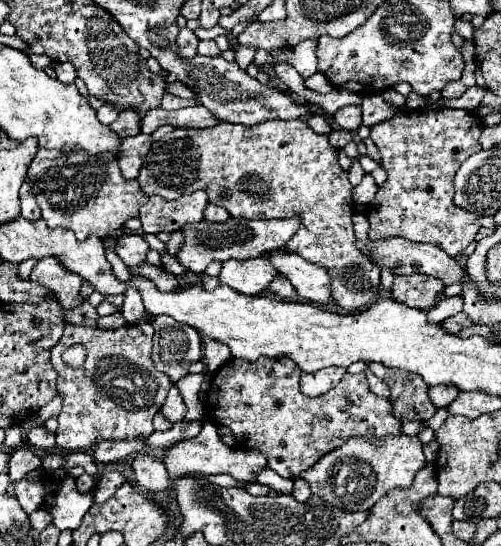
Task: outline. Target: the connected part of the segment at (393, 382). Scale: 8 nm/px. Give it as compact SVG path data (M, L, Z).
M366 364L378 378L384 380L384 384L388 384L392 416L396 416L398 420L426 422L436 414L436 408L428 398L428 384L422 380L420 374L384 368L384 364Z

